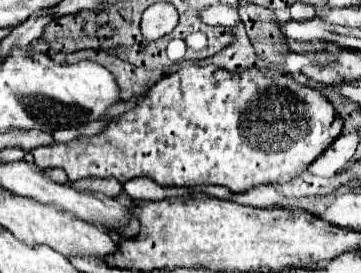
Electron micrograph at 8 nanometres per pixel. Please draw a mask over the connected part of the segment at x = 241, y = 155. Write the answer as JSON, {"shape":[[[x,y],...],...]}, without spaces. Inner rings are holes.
{"shape":[[[192,65],[192,67],[184,67],[176,73],[170,73],[166,75],[164,79],[160,79],[148,93],[146,97],[138,103],[136,109],[120,115],[118,119],[114,119],[100,135],[96,137],[84,137],[82,141],[80,139],[74,139],[70,143],[52,143],[48,147],[40,147],[40,149],[34,149],[32,155],[34,155],[34,163],[44,169],[44,167],[60,167],[66,171],[68,179],[70,181],[78,181],[78,179],[86,179],[86,177],[100,177],[100,179],[106,179],[106,177],[114,177],[118,179],[120,183],[126,183],[134,177],[148,177],[152,181],[156,181],[158,185],[164,185],[164,187],[196,187],[196,185],[226,185],[230,191],[234,193],[244,193],[248,189],[256,189],[256,187],[262,187],[262,185],[272,185],[272,183],[282,183],[282,181],[288,181],[292,179],[298,171],[302,171],[306,165],[314,163],[318,159],[320,153],[324,153],[334,141],[336,137],[342,133],[342,119],[338,117],[338,113],[332,109],[332,105],[326,101],[326,97],[322,97],[318,91],[306,87],[306,85],[300,85],[296,83],[288,73],[284,71],[248,71],[248,73],[228,73],[220,67],[214,67],[214,65],[206,65],[206,67],[198,67],[198,65]]]}

